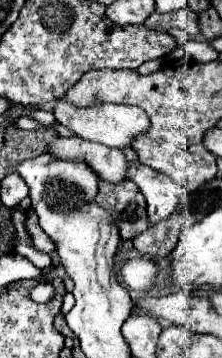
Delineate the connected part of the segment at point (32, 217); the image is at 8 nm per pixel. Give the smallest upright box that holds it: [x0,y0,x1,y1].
[24,208,56,254]

